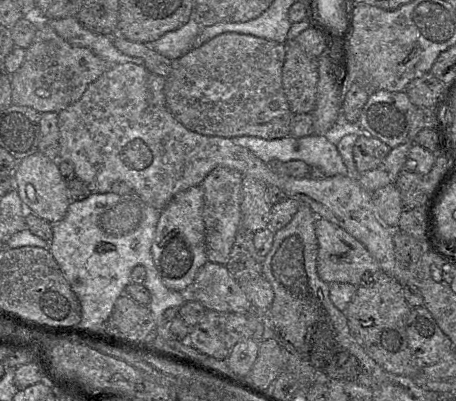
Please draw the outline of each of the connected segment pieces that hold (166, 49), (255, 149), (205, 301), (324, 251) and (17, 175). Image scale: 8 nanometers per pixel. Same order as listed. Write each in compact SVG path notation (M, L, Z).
M190 18L177 30L167 32L153 42L143 44L170 60L175 60L193 48L193 41L200 28L194 18Z
M313 134L304 137L288 136L272 140L253 136L236 136L231 139L234 144L247 148L266 164L271 160L279 160L284 163L292 160L301 160L309 166L315 166L321 169L326 177L349 174L336 145L323 135Z
M206 262L183 294L187 301L196 300L206 310L248 313L253 307L240 283L232 277L226 265Z
M317 217L315 234L318 240L317 273L326 283L350 283L358 286L370 282L373 273L379 271L379 265L366 247L341 227L326 219Z
M36 152L18 161L13 177L14 189L27 209L51 224L61 221L66 216L73 201L68 195L68 185L60 173L58 161L52 161L42 153Z

